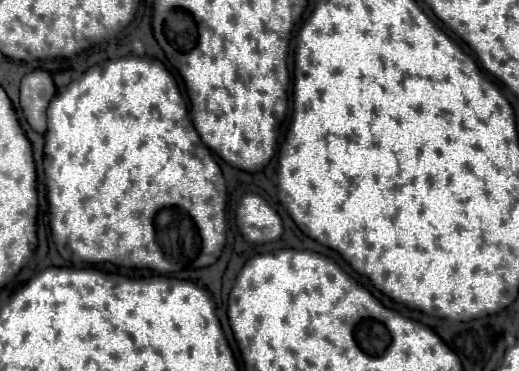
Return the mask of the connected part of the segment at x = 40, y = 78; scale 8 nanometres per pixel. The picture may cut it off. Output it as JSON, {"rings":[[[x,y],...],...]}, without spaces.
{"rings":[[[34,70],[22,78],[20,84],[20,106],[24,110],[26,122],[38,134],[46,132],[46,108],[54,98],[56,88],[52,76],[44,70]]]}

